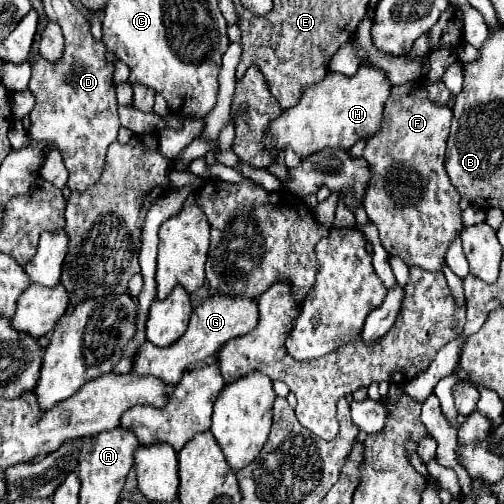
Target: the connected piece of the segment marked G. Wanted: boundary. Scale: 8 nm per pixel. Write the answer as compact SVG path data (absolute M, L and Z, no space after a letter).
M228 294L206 298L200 306L196 306L192 310L188 330L176 344L160 350L158 346L144 342L144 346L140 348L140 354L136 356L134 372L136 374L152 374L156 378L162 378L168 386L176 386L190 364L202 362L208 356L216 354L222 344L226 344L232 338L248 334L250 330L256 328L256 324L258 324L258 300L256 298L228 296Z

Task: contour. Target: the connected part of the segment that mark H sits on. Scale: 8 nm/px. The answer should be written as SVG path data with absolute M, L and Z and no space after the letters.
M362 64L354 76L330 72L322 82L306 90L294 108L284 110L282 116L272 122L264 144L274 154L280 154L282 148L288 146L300 158L324 148L350 150L358 140L372 138L380 132L382 110L390 96L390 88L392 84L386 72L372 64Z

